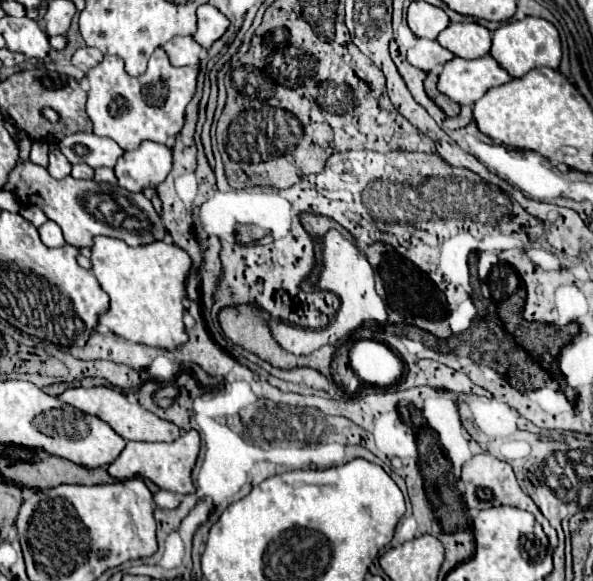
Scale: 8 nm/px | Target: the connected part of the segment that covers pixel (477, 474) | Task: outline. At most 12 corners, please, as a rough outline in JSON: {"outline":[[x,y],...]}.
{"outline":[[488,453],[462,467],[466,503],[534,513],[550,547],[556,531],[520,489],[512,467]]}

